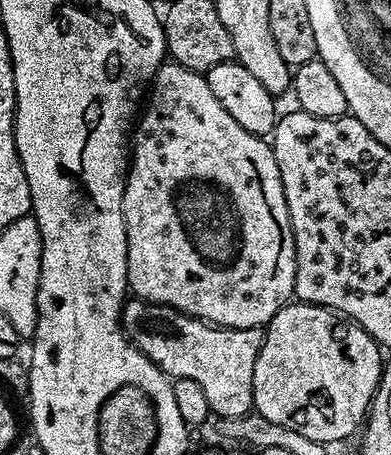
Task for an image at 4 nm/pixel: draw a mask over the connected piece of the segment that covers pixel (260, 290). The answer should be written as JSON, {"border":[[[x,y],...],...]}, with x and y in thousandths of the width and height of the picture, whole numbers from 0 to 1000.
{"border":[[[417,138],[391,174],[381,213],[384,233],[366,257],[361,251],[348,275],[353,295],[345,301],[340,295],[338,301],[338,343],[327,354],[322,409],[312,431],[312,470],[322,492],[322,622],[330,642],[355,662],[427,670],[450,684],[478,688],[483,697],[509,697],[542,714],[565,714],[570,723],[670,723],[691,712],[706,684],[716,684],[752,653],[757,604],[757,552],[742,466],[726,437],[716,367],[706,367],[693,312],[657,292],[624,288],[624,279],[614,279],[614,270],[604,270],[604,262],[593,262],[593,253],[583,253],[583,244],[563,235],[563,218],[542,209],[542,191],[532,191],[524,167],[468,143]]]}

